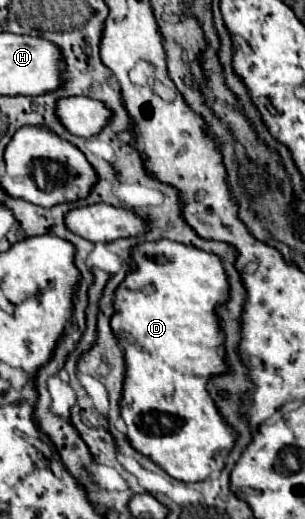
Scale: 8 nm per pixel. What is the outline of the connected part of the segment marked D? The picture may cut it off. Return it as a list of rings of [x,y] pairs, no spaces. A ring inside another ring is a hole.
[[[169,240],[143,242],[133,250],[133,260],[137,264],[137,270],[127,274],[125,282],[119,286],[119,290],[115,294],[115,314],[111,318],[111,328],[113,328],[115,336],[119,338],[121,348],[125,350],[125,364],[127,364],[125,384],[123,384],[123,398],[121,398],[121,418],[127,424],[127,438],[133,444],[135,450],[149,456],[171,478],[181,480],[181,482],[203,482],[211,474],[217,474],[217,472],[223,470],[225,460],[227,460],[229,452],[233,450],[233,446],[237,442],[237,432],[233,430],[231,424],[225,422],[225,418],[217,410],[217,404],[215,404],[215,400],[211,398],[211,394],[207,392],[207,386],[205,386],[211,378],[223,376],[223,374],[229,372],[229,364],[225,360],[225,334],[223,334],[223,328],[221,328],[219,316],[217,316],[217,306],[225,306],[229,302],[229,278],[225,274],[223,262],[221,262],[221,258],[217,254],[205,252],[205,250],[197,248],[197,246],[185,246],[181,242],[169,242]]]

